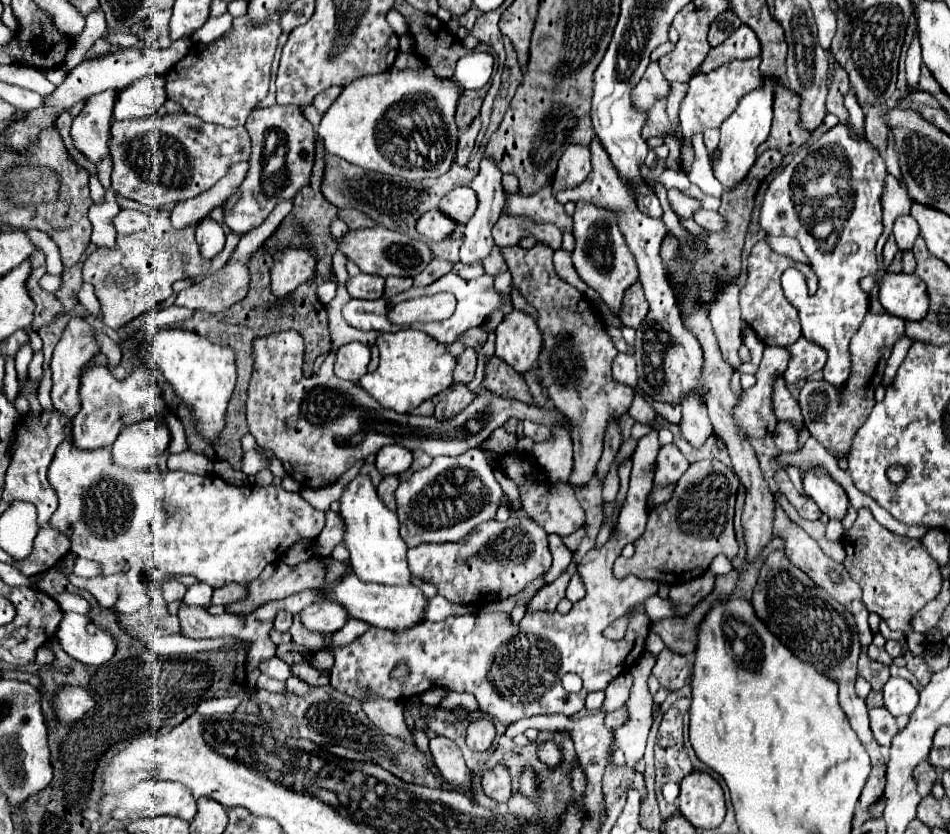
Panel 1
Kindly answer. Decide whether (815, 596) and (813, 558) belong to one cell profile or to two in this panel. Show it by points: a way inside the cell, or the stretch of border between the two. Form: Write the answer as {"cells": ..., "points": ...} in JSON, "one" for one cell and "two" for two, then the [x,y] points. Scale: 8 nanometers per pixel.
{"cells":"two","points":[[784,552],[798,569],[801,569],[812,581],[815,581],[816,585],[827,591],[828,595],[831,595],[838,603],[841,603],[851,614]]}

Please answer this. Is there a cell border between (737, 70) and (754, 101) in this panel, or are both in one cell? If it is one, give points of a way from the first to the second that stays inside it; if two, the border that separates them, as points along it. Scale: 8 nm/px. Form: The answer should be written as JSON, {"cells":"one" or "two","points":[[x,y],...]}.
{"cells":"two","points":[[719,128],[738,106],[740,99],[750,91],[755,90],[756,87],[759,87],[762,84],[763,78]]}

